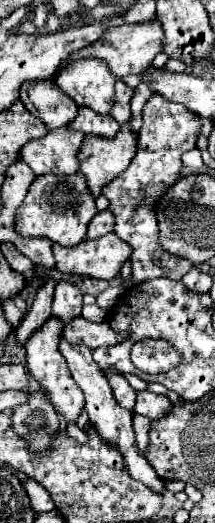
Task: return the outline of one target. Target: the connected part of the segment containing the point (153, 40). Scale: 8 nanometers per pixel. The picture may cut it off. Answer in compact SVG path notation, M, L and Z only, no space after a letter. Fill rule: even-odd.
M157 20L147 22L147 24L135 24L135 26L113 26L111 30L107 30L107 34L103 34L103 38L99 42L95 42L95 46L89 46L87 50L81 50L79 54L73 54L71 58L67 58L67 62L63 62L59 72L75 60L99 58L99 60L107 62L109 70L117 78L125 78L129 74L141 74L143 70L147 70L151 66L151 60L161 52L161 42L163 42L163 30Z

